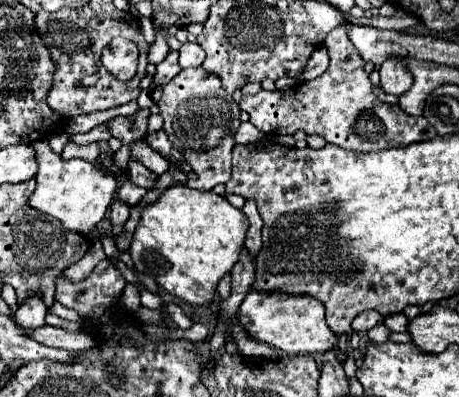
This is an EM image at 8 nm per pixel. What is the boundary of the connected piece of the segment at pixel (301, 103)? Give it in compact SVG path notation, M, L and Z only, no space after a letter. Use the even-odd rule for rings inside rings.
M331 31L325 39L331 63L329 69L311 81L301 81L283 91L261 89L257 95L247 95L239 103L241 111L249 113L249 121L263 133L293 135L303 129L309 135L321 135L327 143L347 151L381 151L391 147L407 147L411 143L429 141L437 131L423 115L409 115L399 105L381 103L371 91L369 75L363 69L363 59L345 35L345 31Z

